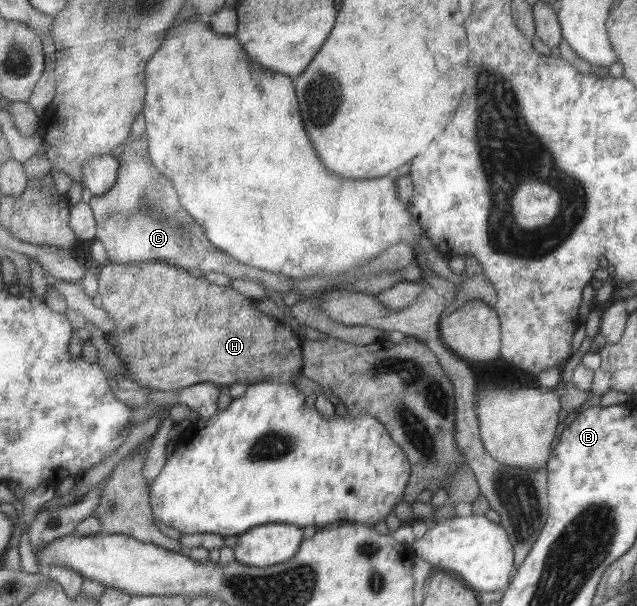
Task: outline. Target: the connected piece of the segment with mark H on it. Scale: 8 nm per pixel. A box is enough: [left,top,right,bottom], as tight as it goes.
[100,262,306,392]

